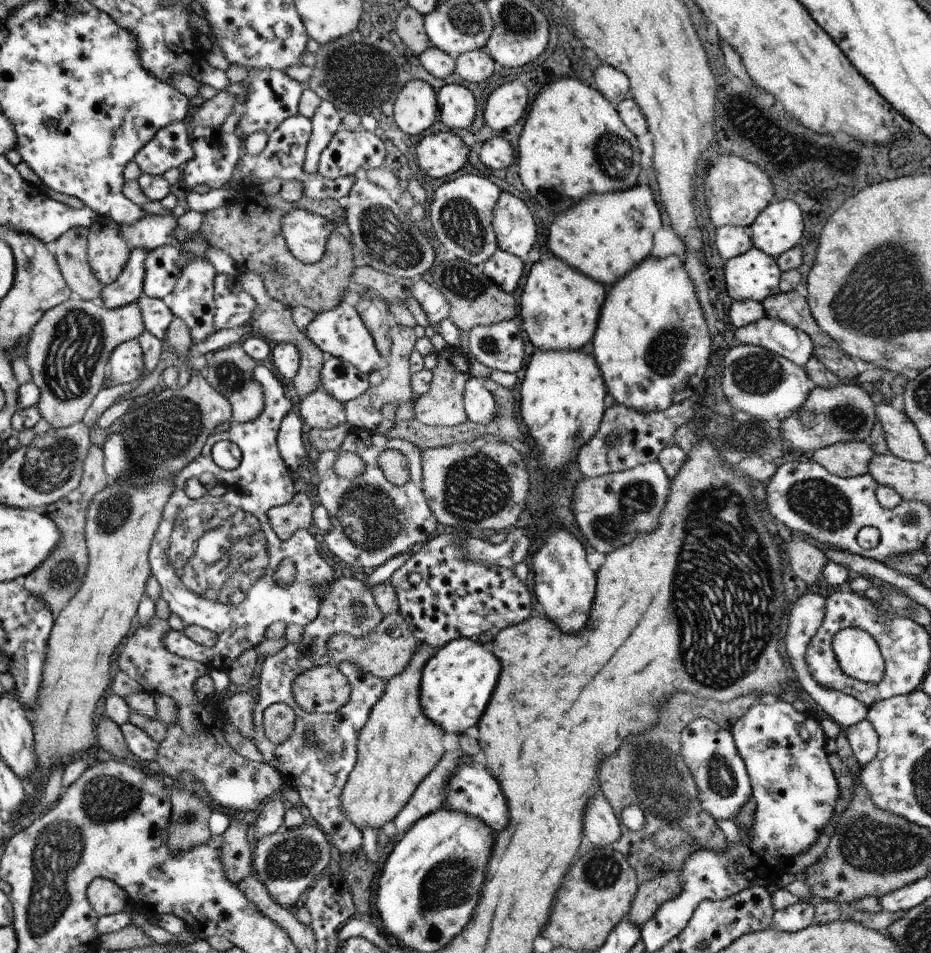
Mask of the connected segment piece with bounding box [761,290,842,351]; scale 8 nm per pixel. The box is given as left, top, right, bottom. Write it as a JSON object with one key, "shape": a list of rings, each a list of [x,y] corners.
{"shape":[[[795,290],[768,296],[761,302],[761,305],[766,317],[784,321],[794,328],[803,330],[810,336],[814,347],[825,346],[842,351],[836,340],[818,326],[809,309],[807,299],[801,297]]]}

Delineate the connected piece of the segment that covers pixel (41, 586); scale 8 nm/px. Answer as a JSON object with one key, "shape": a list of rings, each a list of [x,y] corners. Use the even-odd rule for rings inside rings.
{"shape":[[[91,444],[91,450],[88,451],[87,458],[84,459],[83,478],[79,487],[70,494],[63,496],[62,499],[47,506],[49,510],[45,515],[51,517],[58,525],[63,533],[63,539],[38,568],[24,577],[24,585],[36,596],[44,598],[44,601],[51,606],[54,616],[57,616],[58,612],[62,611],[71,602],[83,586],[90,559],[85,540],[88,507],[92,504],[94,496],[103,491],[109,483],[110,478],[107,476],[106,457],[103,454],[103,448]]]}

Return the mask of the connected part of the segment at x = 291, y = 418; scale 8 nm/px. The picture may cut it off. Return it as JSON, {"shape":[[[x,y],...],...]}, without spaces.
{"shape":[[[290,412],[284,420],[277,438],[277,447],[280,451],[282,460],[292,468],[293,471],[299,470],[306,456],[306,446],[304,446],[304,436],[302,436],[304,421],[296,412]]]}

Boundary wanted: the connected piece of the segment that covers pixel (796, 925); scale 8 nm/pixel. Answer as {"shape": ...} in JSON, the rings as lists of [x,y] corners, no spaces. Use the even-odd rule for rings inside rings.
{"shape":[[[798,901],[792,906],[777,910],[773,916],[773,925],[782,932],[798,932],[814,924],[815,902]]]}

